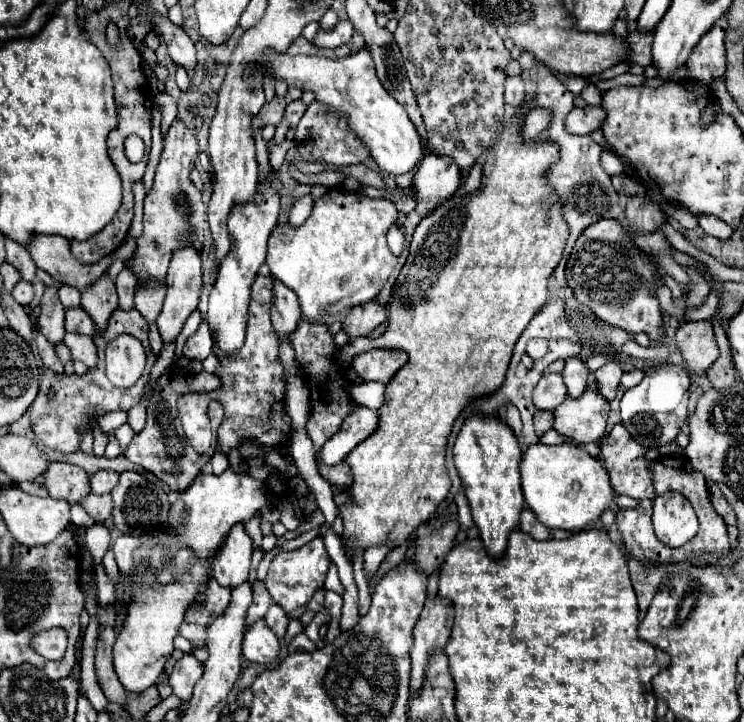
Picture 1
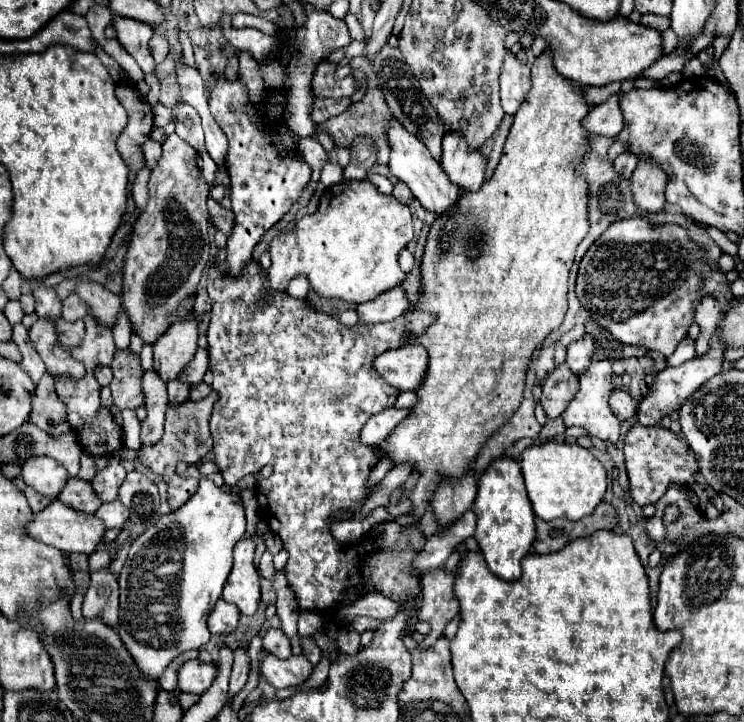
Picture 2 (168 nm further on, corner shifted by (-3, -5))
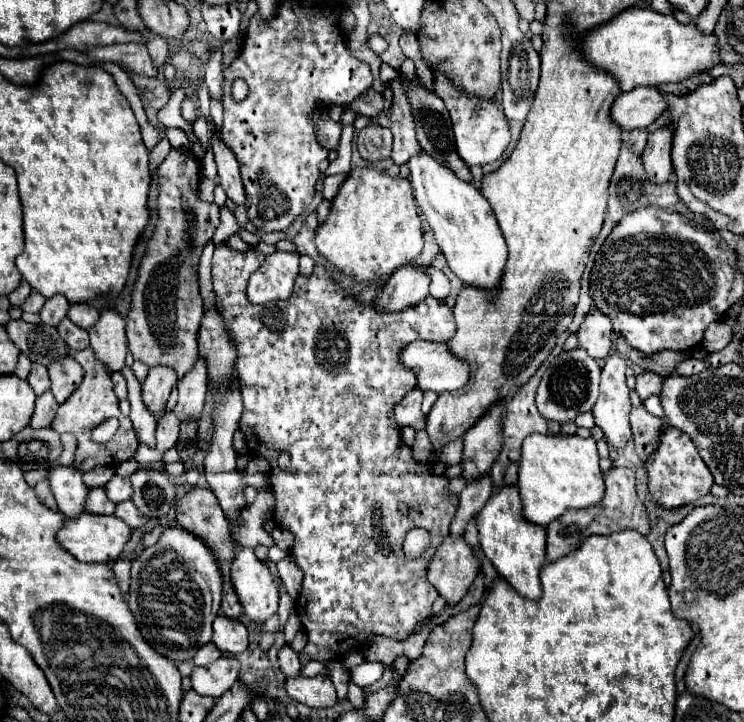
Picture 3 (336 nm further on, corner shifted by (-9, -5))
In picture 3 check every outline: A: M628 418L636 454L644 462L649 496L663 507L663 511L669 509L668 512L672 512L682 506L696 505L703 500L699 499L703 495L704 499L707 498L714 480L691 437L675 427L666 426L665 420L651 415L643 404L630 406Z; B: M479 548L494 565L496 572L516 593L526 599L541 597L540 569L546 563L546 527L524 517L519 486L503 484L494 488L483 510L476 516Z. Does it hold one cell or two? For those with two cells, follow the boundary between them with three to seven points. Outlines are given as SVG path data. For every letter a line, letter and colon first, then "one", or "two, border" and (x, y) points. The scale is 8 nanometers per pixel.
A: two, border (665, 425), (657, 435), (656, 447), (644, 462)
B: one

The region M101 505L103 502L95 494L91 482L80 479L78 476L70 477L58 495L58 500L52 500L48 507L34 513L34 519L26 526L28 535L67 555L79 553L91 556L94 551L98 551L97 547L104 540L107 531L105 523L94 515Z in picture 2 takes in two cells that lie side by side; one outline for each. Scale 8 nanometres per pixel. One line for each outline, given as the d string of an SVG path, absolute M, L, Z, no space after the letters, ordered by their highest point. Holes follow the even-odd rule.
M78 476L70 477L64 489L58 495L58 500L80 513L94 514L103 505L103 502L92 489L91 482L80 479Z
M52 500L48 507L34 513L34 519L29 522L26 529L28 535L33 539L41 541L45 545L55 547L55 549L62 553L67 555L79 553L91 556L94 554L94 551L98 551L99 543L104 540L107 526L94 514L80 513L72 507L64 505L59 500Z

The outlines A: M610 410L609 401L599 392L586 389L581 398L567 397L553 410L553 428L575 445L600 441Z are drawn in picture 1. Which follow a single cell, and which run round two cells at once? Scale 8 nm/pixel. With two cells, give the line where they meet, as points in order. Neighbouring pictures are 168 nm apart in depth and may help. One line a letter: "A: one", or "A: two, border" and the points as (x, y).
A: one

